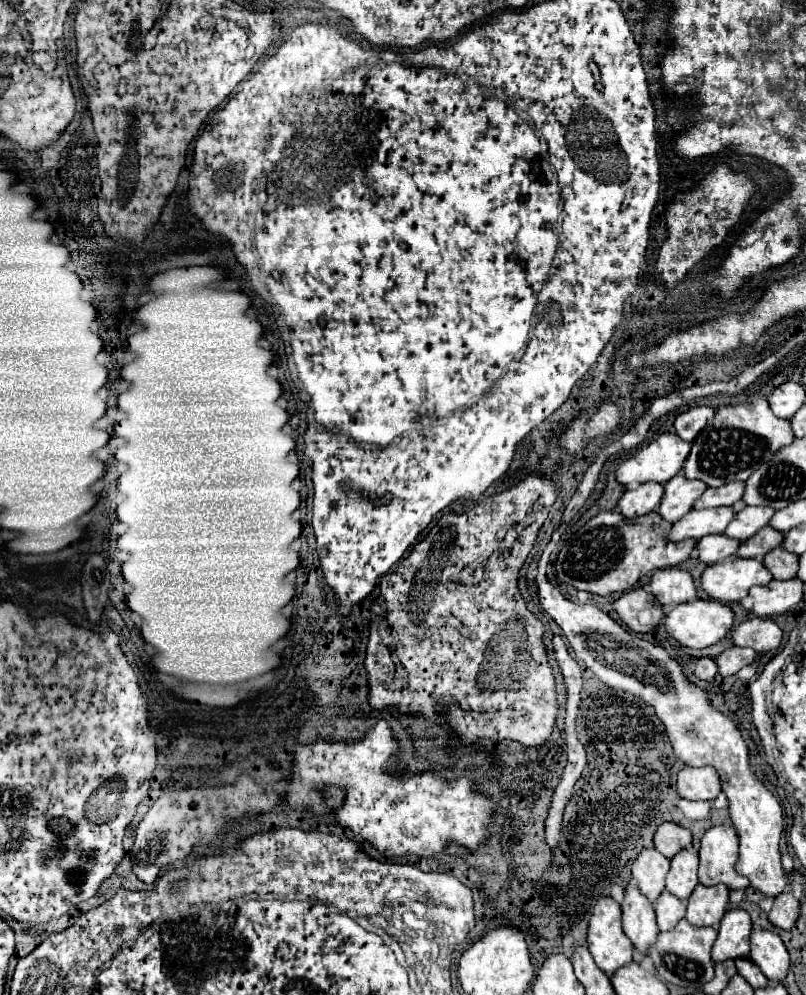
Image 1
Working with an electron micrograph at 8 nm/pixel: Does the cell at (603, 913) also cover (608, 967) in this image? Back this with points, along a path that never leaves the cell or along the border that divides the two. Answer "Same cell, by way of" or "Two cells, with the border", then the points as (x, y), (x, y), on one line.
Same cell, by way of (609, 963)

